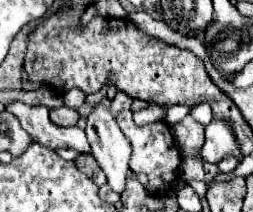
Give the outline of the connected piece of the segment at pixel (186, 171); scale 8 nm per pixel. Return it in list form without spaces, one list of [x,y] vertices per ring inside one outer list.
[[[186,157],[180,165],[180,177],[184,183],[190,181],[204,181],[204,171],[202,171],[202,163],[194,157]]]

